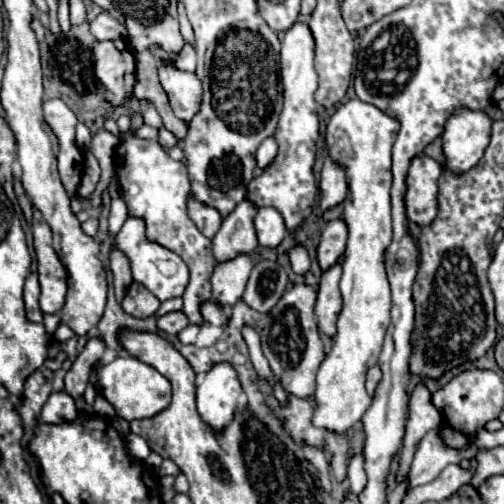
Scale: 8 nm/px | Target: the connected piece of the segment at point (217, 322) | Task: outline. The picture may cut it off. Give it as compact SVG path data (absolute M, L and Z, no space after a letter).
M213 298L209 302L205 302L205 306L201 306L201 316L203 316L203 326L213 324L213 326L227 326L229 324L229 316L225 306L217 306L217 302L213 302Z

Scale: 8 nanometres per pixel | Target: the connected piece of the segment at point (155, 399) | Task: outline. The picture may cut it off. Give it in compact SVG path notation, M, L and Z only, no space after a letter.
M119 354L109 364L95 364L93 372L97 376L95 378L97 392L117 410L119 418L125 418L129 422L141 420L141 418L151 418L151 416L159 414L161 410L165 410L171 402L169 380L163 374L159 374L153 366L141 362L135 356Z

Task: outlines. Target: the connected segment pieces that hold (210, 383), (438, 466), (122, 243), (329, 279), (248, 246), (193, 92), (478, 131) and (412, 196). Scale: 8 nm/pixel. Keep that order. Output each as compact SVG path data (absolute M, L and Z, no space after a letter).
M213 364L211 370L203 374L203 382L197 388L197 410L203 422L215 430L225 428L237 410L248 408L247 403L245 390L231 364Z
M429 430L429 434L421 440L419 450L415 452L415 458L411 462L407 490L421 484L429 484L441 474L441 470L447 464L459 464L463 458L471 460L475 452L477 452L475 444L469 444L461 450L447 448L439 438L439 430Z
M127 218L121 232L117 234L117 248L121 248L129 260L131 260L131 270L133 270L133 280L141 282L149 292L153 292L161 302L175 298L175 296L183 296L187 282L189 282L189 270L187 264L171 250L159 246L159 244L151 244L145 238L145 224L141 218Z
M335 264L329 270L323 270L321 280L319 280L317 302L315 302L315 318L317 318L319 330L327 336L335 334L337 314L341 312L339 278L341 278L341 264Z
M245 198L237 204L237 208L223 220L219 232L213 238L213 254L217 262L235 258L241 252L253 252L257 248L253 218L257 214L257 206Z
M169 62L159 68L159 82L167 92L173 114L189 124L201 106L201 80Z
M459 106L445 122L443 132L445 168L461 174L473 168L481 158L491 138L491 118L487 112Z
M429 156L413 158L407 172L407 216L419 226L429 226L437 216L437 180L443 168Z

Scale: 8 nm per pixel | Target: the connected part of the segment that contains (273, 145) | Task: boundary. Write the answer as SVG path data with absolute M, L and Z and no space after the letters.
M273 138L263 140L263 144L257 150L257 166L259 168L269 166L269 162L273 162L275 156L277 156L277 142Z

